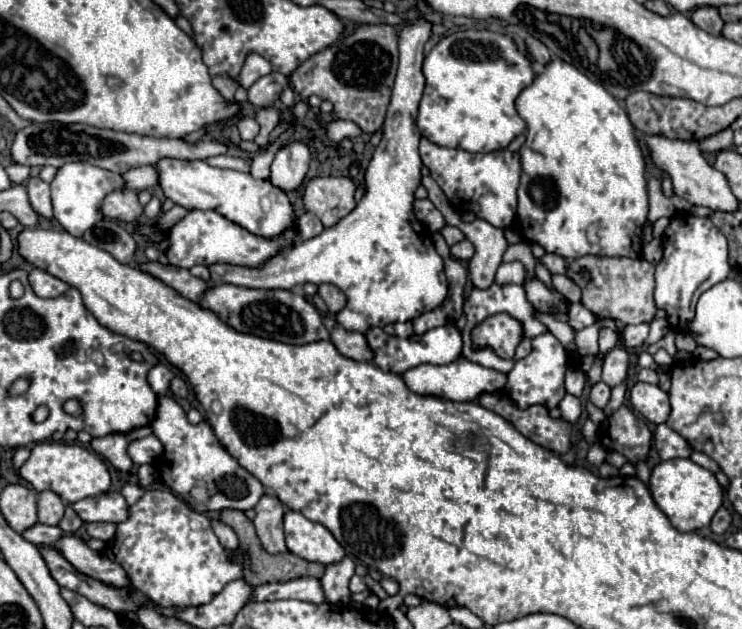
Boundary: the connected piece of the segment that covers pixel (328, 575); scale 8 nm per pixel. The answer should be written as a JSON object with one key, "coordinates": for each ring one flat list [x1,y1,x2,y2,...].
{"coordinates":[[345,555,343,561,337,561,335,565,327,565,325,575,321,577,327,603,331,605,347,605,351,591,349,591,349,579,355,573,355,563]]}

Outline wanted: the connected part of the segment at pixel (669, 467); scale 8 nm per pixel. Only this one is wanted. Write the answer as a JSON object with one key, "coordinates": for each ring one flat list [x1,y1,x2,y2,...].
{"coordinates":[[671,459,661,461,651,469,649,489,657,507,667,515,671,525,679,531,697,531,707,527,715,511,723,503,723,489,719,487,715,475,691,459]]}

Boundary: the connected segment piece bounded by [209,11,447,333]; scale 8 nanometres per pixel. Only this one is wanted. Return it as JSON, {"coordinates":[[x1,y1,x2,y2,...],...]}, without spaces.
{"coordinates":[[411,11,407,23,399,33,399,69,391,93,391,103,383,123,383,137,377,145,369,167,365,171,365,195,355,205,355,209,345,215,337,225,325,229,321,235,299,241,293,249,283,249,279,255,271,257,263,267,239,267,239,265,211,265,213,283,231,283,251,289,291,289,303,283,331,283,337,285,347,295,347,305,337,313,337,321,349,329,365,333,369,327,385,327,397,321,411,321,443,303,447,297,447,279,443,273,443,259,435,251,429,229,415,217,413,193,421,185,421,157,419,157,419,129,417,129,417,109,421,103,425,77,421,73,423,65,423,45,431,37,431,23,419,13]]}

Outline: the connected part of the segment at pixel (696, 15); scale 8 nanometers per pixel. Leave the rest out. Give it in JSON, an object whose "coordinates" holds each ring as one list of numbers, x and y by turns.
{"coordinates":[[699,7,693,11,693,23,701,29,705,29,711,35,721,35,723,29,723,21,719,17,717,7]]}

